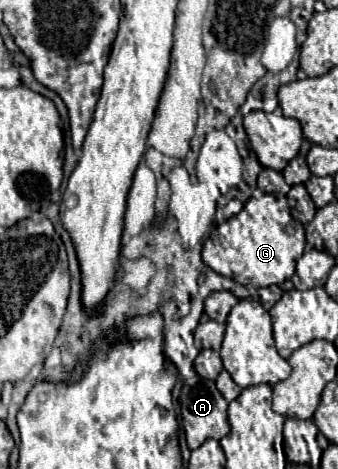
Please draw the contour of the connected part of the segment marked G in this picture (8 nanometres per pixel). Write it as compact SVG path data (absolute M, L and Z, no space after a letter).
M255 189L238 215L218 223L202 247L202 261L228 279L252 287L282 285L294 275L296 261L304 254L304 225L292 215L286 196Z

